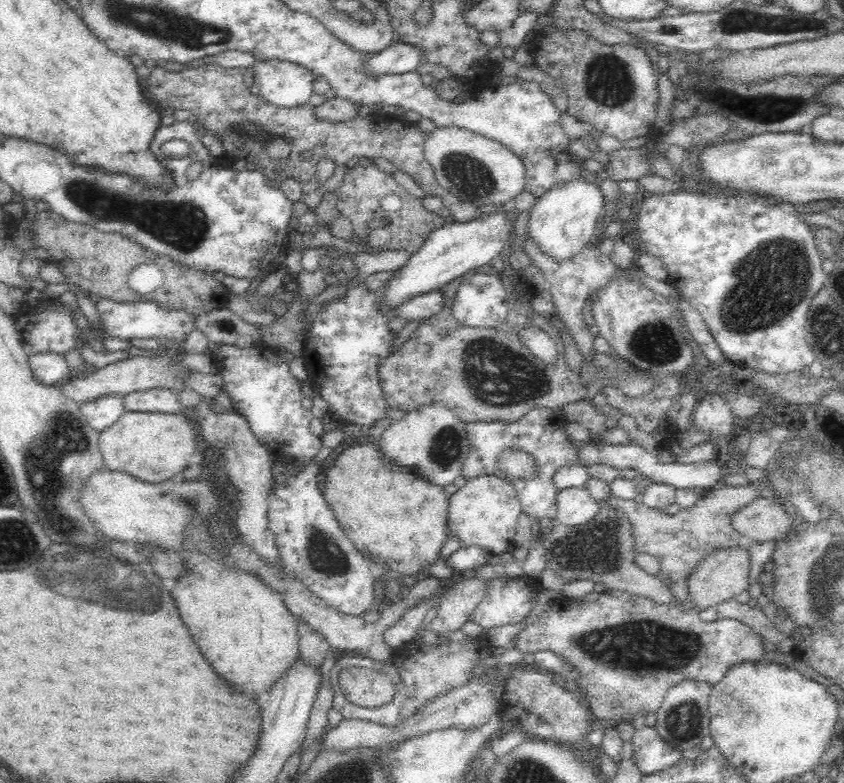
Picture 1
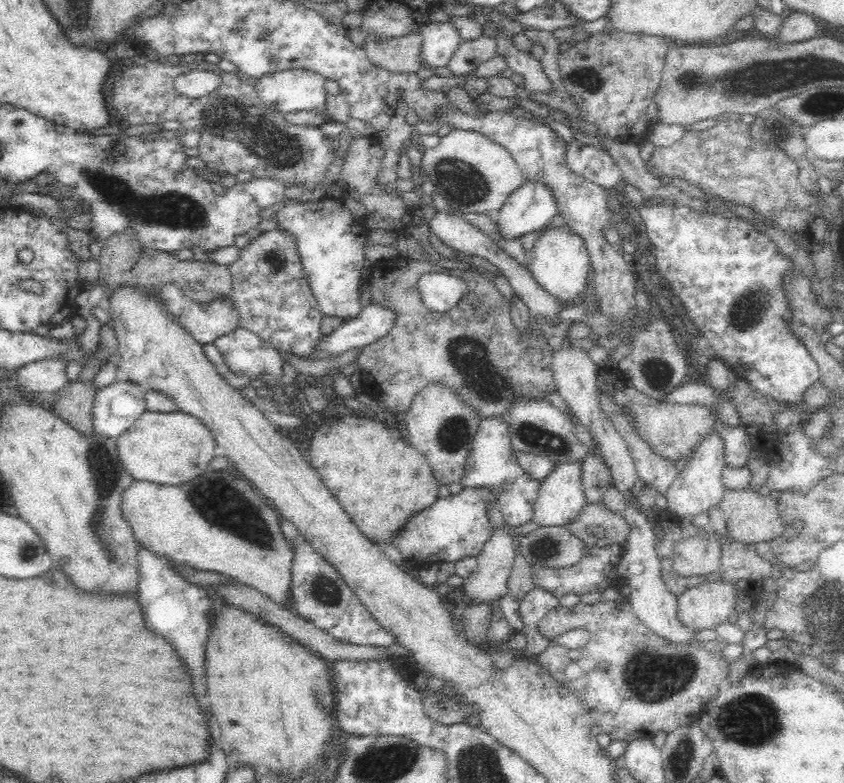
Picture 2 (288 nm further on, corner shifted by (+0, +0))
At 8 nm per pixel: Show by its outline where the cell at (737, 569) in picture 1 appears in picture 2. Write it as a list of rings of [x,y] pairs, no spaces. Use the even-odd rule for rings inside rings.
[[[704,580],[698,586],[690,586],[678,592],[678,618],[686,624],[694,634],[700,630],[712,630],[716,624],[724,622],[736,610],[736,592],[740,588],[732,580]]]

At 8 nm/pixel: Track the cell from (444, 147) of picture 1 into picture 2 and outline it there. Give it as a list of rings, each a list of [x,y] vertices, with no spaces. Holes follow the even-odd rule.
[[[452,130],[440,138],[434,148],[424,150],[422,166],[428,180],[434,182],[436,192],[460,214],[496,216],[504,200],[526,182],[516,160],[504,146],[470,130]]]

